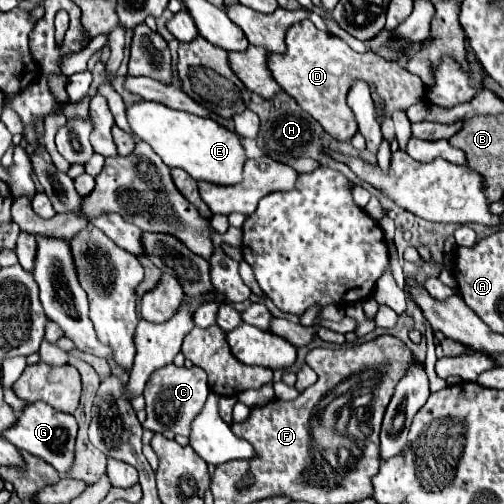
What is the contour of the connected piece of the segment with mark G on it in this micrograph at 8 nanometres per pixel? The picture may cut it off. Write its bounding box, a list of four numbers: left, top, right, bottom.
[3,401,77,473]

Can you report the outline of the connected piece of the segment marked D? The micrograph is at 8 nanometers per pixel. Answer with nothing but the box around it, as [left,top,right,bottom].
[269,19,423,141]

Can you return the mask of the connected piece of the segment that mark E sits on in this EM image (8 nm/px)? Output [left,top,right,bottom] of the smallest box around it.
[127,101,245,185]

